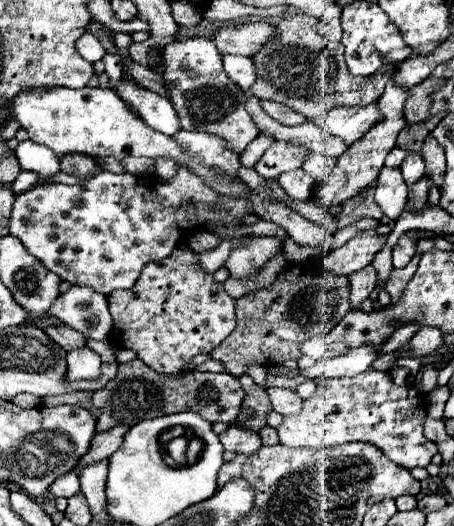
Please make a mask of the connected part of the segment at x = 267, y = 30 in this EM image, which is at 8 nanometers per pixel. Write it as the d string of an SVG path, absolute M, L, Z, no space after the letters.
M267 22L255 24L241 24L221 28L211 40L215 42L219 54L239 54L239 56L253 56L277 34L277 28Z

